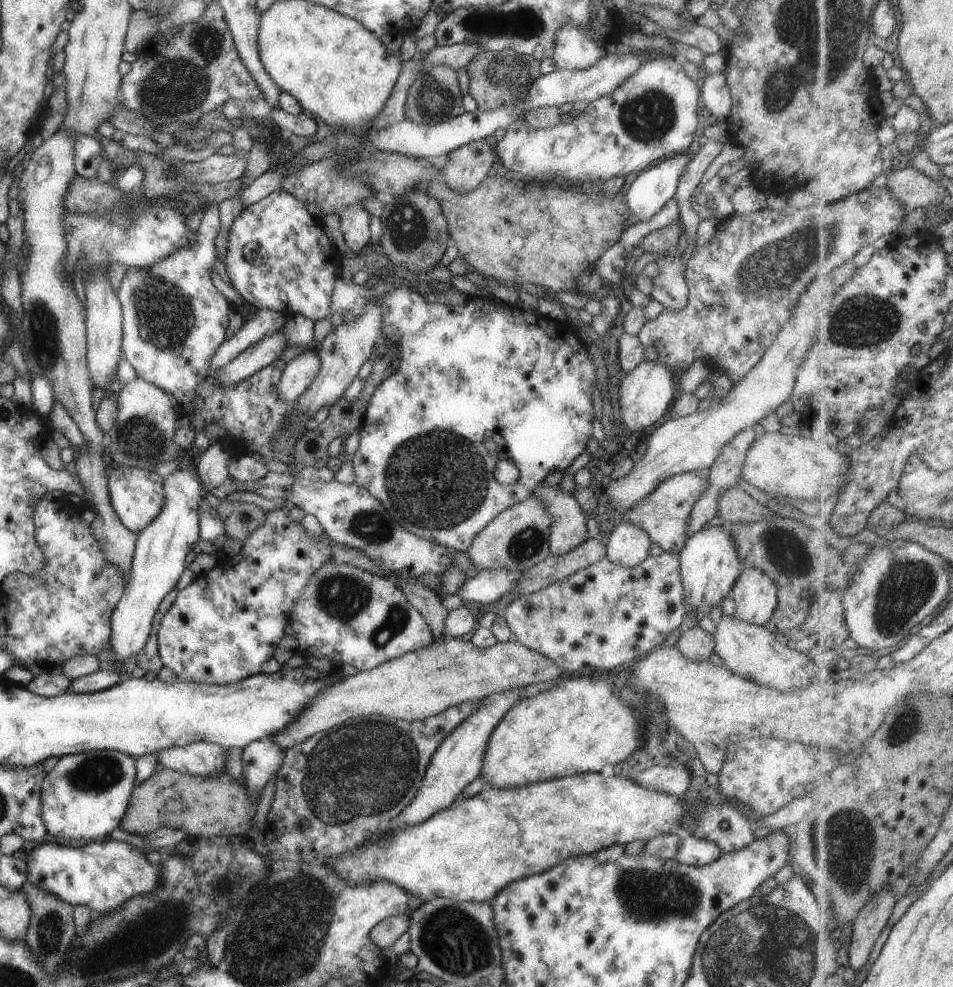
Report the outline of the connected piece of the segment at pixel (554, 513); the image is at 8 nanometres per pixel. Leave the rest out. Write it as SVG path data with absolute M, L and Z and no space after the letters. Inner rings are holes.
M542 482L534 486L532 494L538 498L552 518L548 542L548 550L551 555L562 555L588 538L585 527L587 516L571 494L561 491L557 485L543 485Z

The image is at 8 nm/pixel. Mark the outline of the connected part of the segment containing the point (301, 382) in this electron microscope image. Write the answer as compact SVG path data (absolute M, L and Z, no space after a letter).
M308 347L286 363L281 378L276 384L276 393L281 400L294 403L298 396L311 384L320 367L316 347Z

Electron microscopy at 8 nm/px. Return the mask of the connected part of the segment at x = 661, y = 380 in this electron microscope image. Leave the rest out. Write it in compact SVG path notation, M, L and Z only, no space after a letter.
M657 360L641 361L633 370L625 373L625 377L618 384L619 402L622 419L621 425L626 434L640 431L651 426L661 418L669 408L669 403L676 397L675 375Z

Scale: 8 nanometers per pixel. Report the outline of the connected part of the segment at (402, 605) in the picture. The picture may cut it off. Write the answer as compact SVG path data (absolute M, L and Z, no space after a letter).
M327 561L321 565L317 570L311 574L307 584L303 587L301 594L295 601L293 607L291 607L289 614L289 624L295 632L297 653L300 654L305 660L309 656L314 656L315 658L324 657L329 661L333 662L336 667L340 668L342 664L351 664L353 668L357 668L359 671L366 671L378 664L387 662L392 658L398 657L399 655L405 654L409 651L414 651L428 644L431 644L434 640L434 636L427 626L427 623L423 620L423 617L417 610L415 610L406 599L406 596L401 592L401 589L394 584L393 581L389 580L387 577L381 577L379 575L373 575L364 571L363 569L358 569L356 566L350 565L349 563L333 563Z

